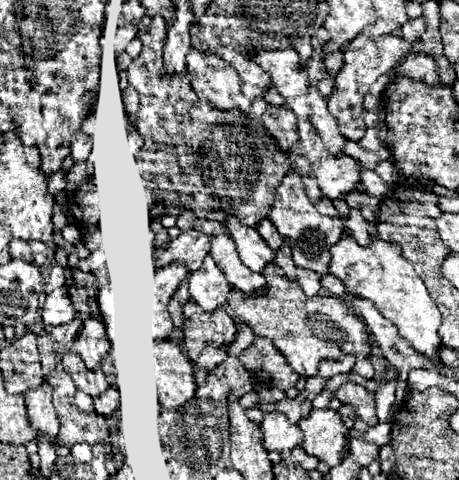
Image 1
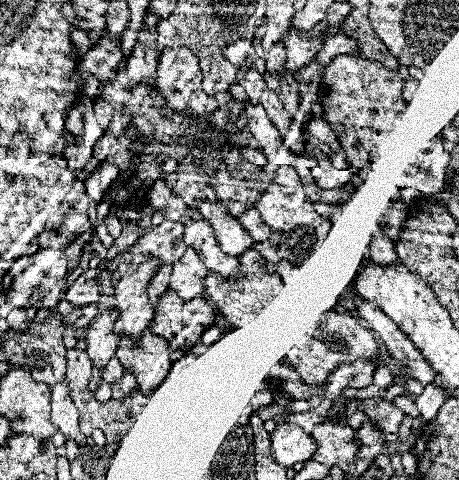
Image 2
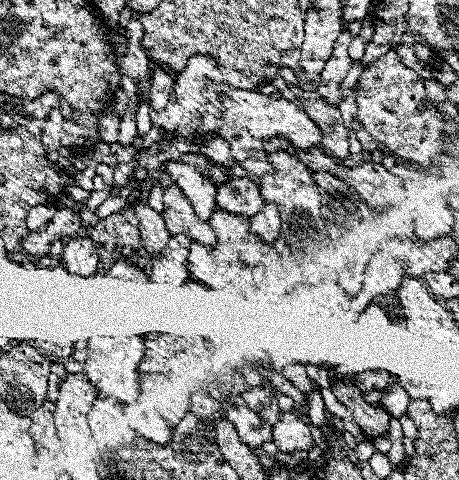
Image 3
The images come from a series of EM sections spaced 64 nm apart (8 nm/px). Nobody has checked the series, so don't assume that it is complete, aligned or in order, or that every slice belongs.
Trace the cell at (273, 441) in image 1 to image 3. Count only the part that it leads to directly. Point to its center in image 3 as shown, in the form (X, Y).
(252, 431)

